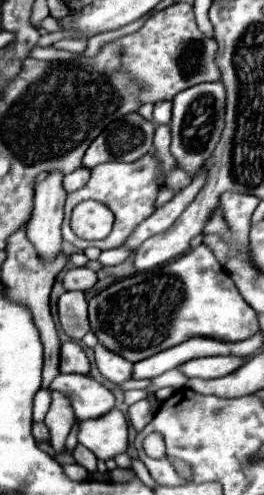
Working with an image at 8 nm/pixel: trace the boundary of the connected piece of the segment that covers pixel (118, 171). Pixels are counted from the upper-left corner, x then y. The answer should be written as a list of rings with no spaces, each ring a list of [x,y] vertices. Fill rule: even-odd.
[[[154,151],[146,153],[142,159],[136,159],[132,163],[116,163],[116,161],[110,161],[110,163],[100,163],[92,169],[92,177],[90,181],[78,189],[78,191],[72,191],[68,193],[68,199],[66,199],[66,217],[64,217],[64,223],[62,223],[62,237],[68,239],[72,245],[76,245],[78,249],[86,249],[90,245],[98,247],[98,249],[112,249],[112,247],[120,247],[130,235],[132,231],[144,221],[148,219],[152,213],[154,213],[154,203],[156,203],[156,197],[158,197],[158,191],[160,191],[160,183],[158,183],[158,177],[160,177],[160,163],[154,155]],[[86,199],[92,199],[92,201],[98,201],[102,205],[106,205],[112,213],[114,213],[114,229],[112,233],[102,239],[102,241],[84,241],[84,239],[78,239],[72,229],[70,229],[70,215],[72,215],[72,209],[80,203],[80,201],[86,201]]]

